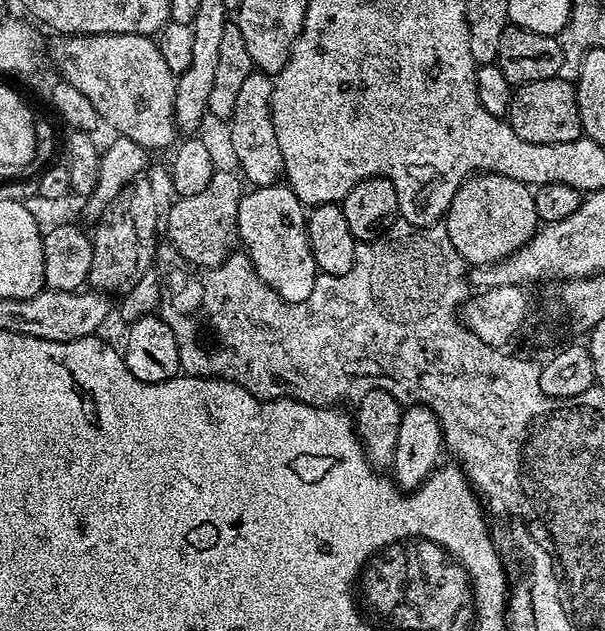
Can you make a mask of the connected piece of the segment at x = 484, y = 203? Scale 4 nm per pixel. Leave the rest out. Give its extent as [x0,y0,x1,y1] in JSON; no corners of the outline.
[444,173,540,267]

